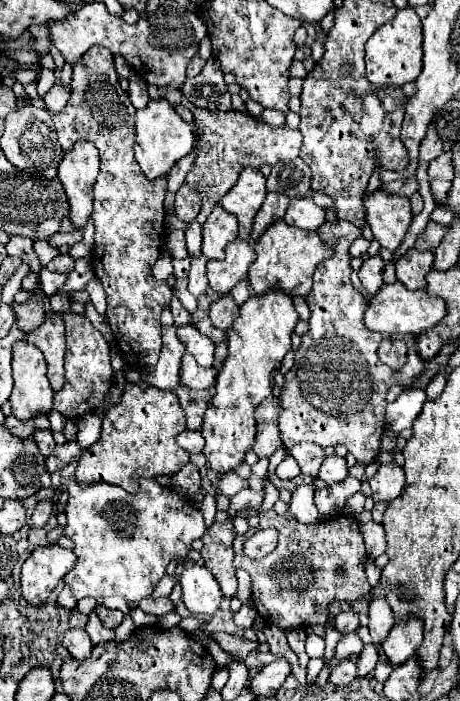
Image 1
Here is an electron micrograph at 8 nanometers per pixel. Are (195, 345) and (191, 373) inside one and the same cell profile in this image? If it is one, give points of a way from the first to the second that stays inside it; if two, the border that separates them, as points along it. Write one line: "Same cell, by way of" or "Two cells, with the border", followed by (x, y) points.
Two cells, with the border (185, 352), (190, 353), (196, 360), (196, 363), (199, 363), (202, 367), (208, 368), (216, 365)

